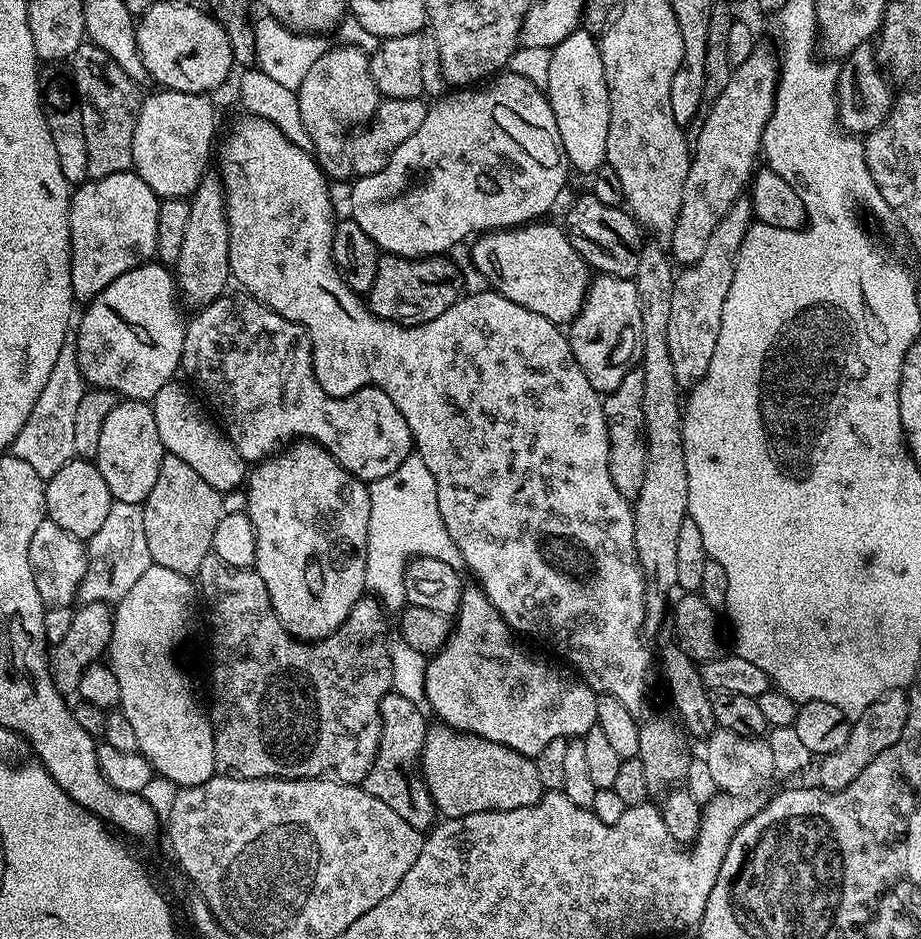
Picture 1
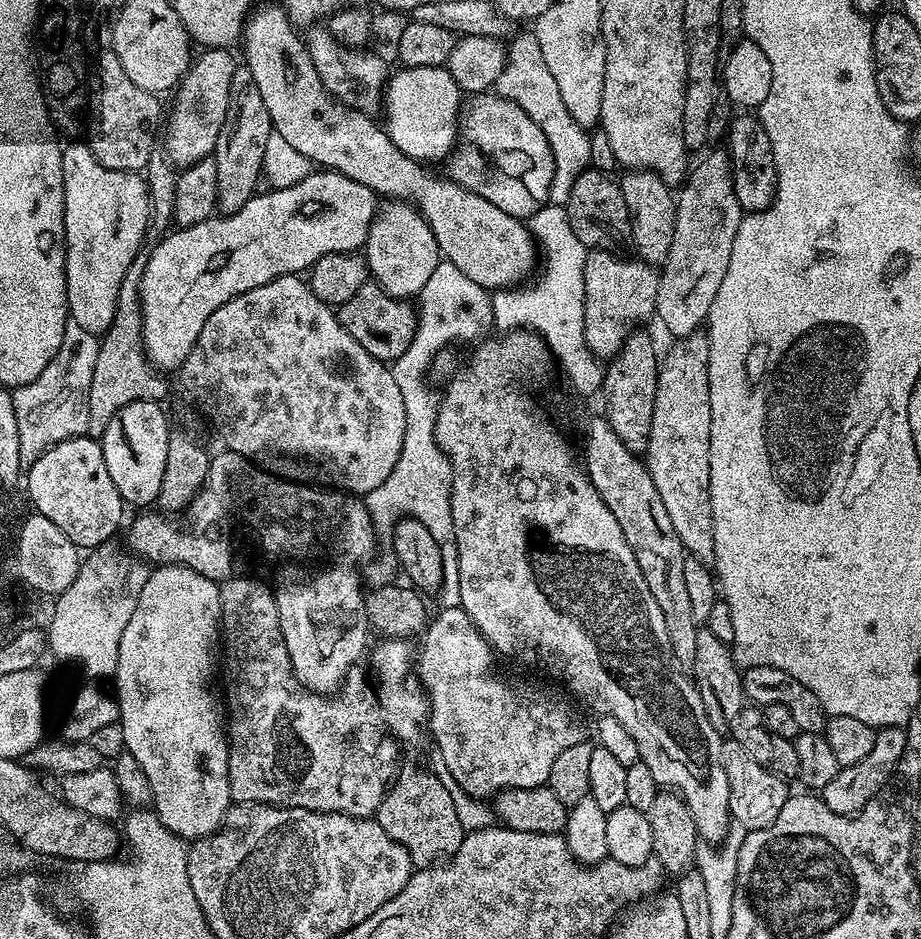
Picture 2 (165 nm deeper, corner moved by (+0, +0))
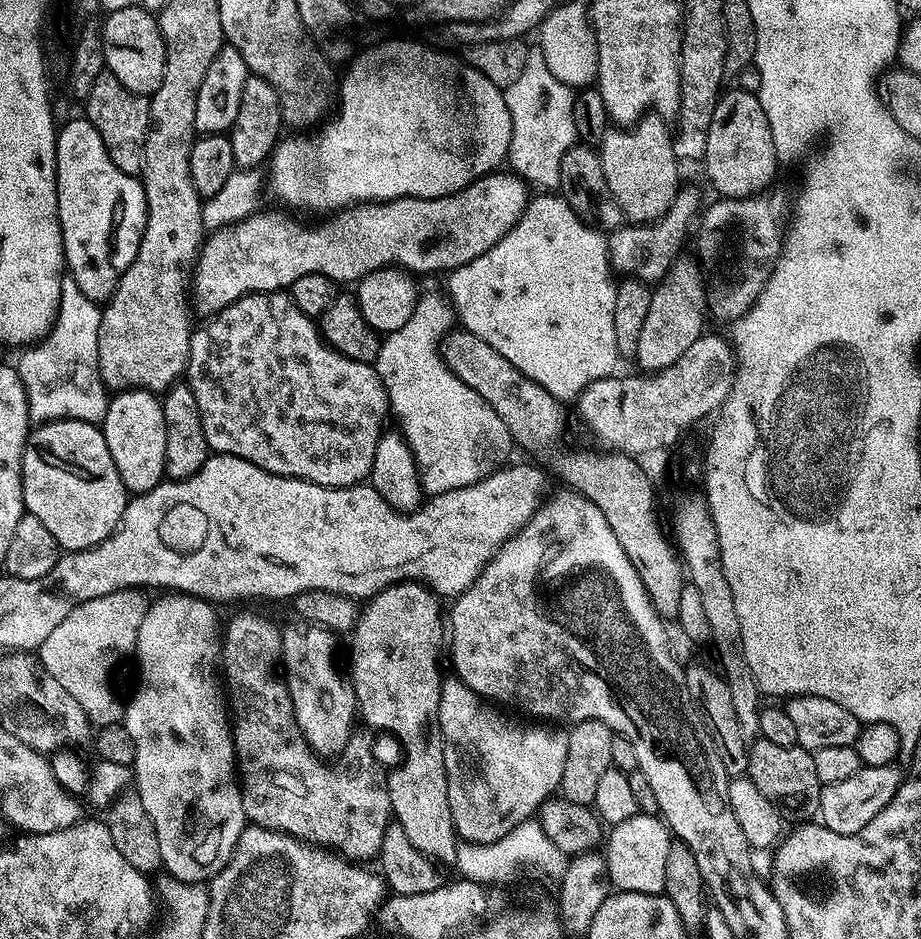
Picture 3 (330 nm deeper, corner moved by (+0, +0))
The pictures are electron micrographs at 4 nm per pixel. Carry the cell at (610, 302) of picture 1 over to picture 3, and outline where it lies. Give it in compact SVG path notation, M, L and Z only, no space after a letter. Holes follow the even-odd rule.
M684 186L677 191L676 201L672 203L670 210L657 223L647 226L621 226L615 232L607 233L608 263L612 272L621 272L621 277L641 280L649 286L663 280L681 255L680 247L688 236L692 215L696 211L697 215L701 208L699 194Z

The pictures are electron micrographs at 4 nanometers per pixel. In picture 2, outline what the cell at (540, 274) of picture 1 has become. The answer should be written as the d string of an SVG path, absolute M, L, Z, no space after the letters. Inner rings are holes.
M257 7L244 22L243 63L250 70L250 74L254 74L254 83L258 85L262 102L270 113L272 131L280 134L313 165L324 170L340 172L346 178L354 178L354 182L362 182L362 186L375 192L377 197L410 202L430 226L438 242L441 257L458 266L458 270L462 270L466 278L478 282L478 286L489 290L503 290L523 285L533 275L532 267L535 264L537 267L538 264L538 249L527 223L519 216L506 214L506 210L498 210L494 202L474 194L469 188L455 184L450 178L439 180L436 176L428 176L427 170L424 169L427 167L402 154L402 150L394 146L387 131L379 123L376 125L372 121L371 115L357 112L355 108L347 108L324 89L322 80L318 78L318 70L314 70L307 43L281 7L259 8Z

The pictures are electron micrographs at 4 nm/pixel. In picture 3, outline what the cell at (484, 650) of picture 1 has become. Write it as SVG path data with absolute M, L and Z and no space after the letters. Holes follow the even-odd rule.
M458 678L445 679L440 685L438 718L440 732L444 736L444 761L448 779L450 814L456 827L457 837L471 844L489 844L502 834L514 830L523 820L533 819L545 800L559 789L562 782L562 766L566 766L567 731L540 722L519 724L507 720L495 703L470 690Z

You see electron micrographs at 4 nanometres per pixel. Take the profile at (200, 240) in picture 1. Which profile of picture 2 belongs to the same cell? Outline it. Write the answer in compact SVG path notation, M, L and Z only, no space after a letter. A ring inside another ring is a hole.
M238 66L234 70L234 78L230 78L230 106L226 106L226 122L222 122L222 134L218 134L214 159L218 166L218 198L216 203L221 213L237 212L246 206L251 196L257 195L260 182L262 184L263 155L267 139L272 134L270 113L262 102L262 93L254 83L254 74L246 66Z

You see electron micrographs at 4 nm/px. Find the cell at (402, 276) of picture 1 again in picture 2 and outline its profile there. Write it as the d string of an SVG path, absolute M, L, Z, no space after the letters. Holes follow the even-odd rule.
M369 282L350 298L350 302L339 305L338 315L341 326L374 358L385 362L397 360L410 346L410 342L416 333L418 323L418 312L415 307L411 308L408 300L396 300L392 296L387 296L380 288L379 284Z

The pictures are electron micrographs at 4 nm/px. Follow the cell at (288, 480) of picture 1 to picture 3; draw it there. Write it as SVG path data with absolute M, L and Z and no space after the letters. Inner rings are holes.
M297 623L282 632L282 672L306 742L318 756L334 758L351 738L352 723L357 723L356 695L345 673L336 669L337 637L320 624Z

